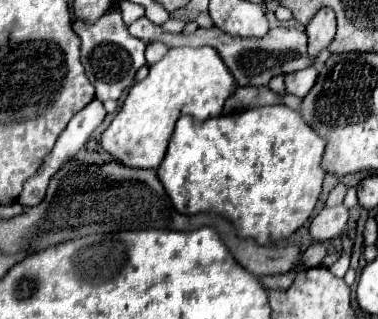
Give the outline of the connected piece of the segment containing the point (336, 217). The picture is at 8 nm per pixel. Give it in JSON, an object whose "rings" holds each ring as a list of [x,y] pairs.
{"rings":[[[345,205],[337,207],[325,207],[309,225],[309,233],[315,241],[323,243],[333,237],[339,237],[341,233],[347,231],[347,221],[349,221],[349,211]]]}

